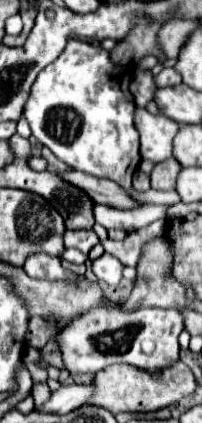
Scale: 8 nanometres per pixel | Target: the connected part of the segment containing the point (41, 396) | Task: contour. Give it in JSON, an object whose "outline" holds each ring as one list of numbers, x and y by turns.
{"outline":[[35,382,33,388,31,388,31,394,35,398,35,404,41,406,47,400,47,396,49,396,49,386,45,382]]}

